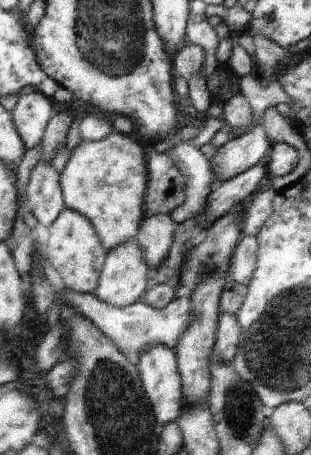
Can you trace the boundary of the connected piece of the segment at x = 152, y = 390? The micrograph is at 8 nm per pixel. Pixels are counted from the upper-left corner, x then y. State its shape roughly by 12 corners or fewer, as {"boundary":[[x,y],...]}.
{"boundary":[[151,346],[138,359],[140,380],[159,427],[184,405],[174,351]]}

